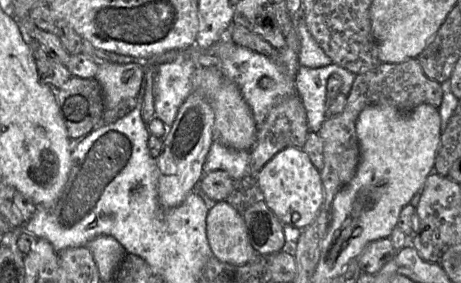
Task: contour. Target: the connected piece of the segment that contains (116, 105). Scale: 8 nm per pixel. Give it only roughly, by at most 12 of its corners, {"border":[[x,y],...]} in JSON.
{"border":[[138,62],[98,66],[103,120],[116,121],[137,103]]}

